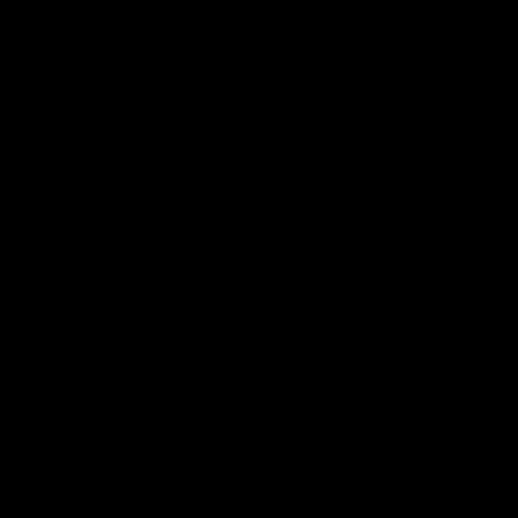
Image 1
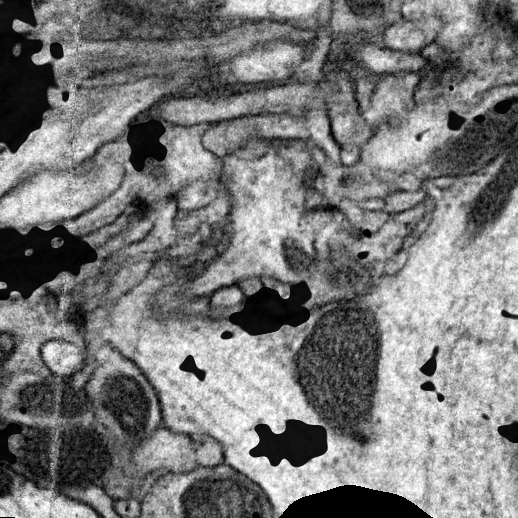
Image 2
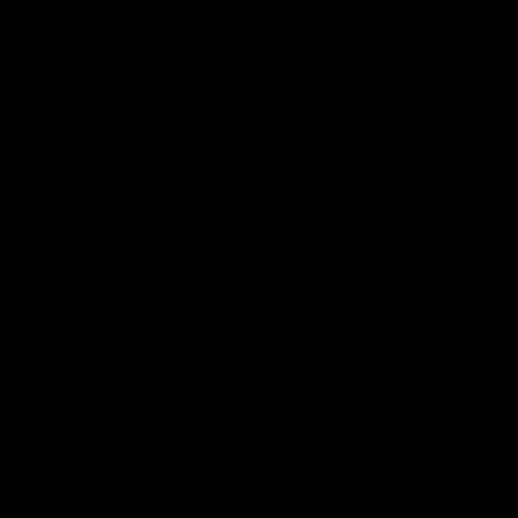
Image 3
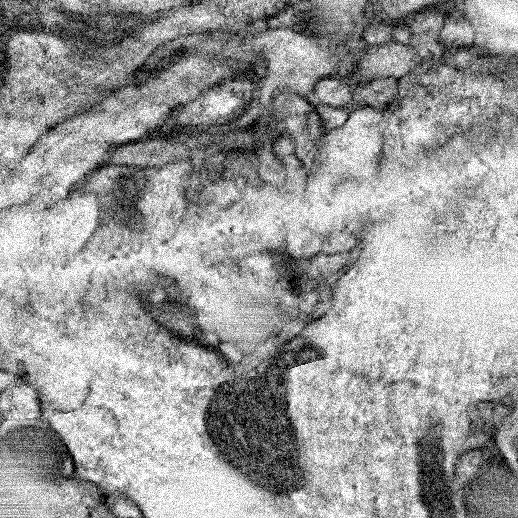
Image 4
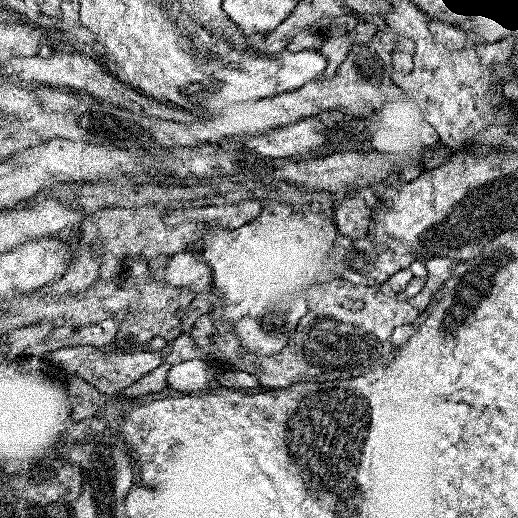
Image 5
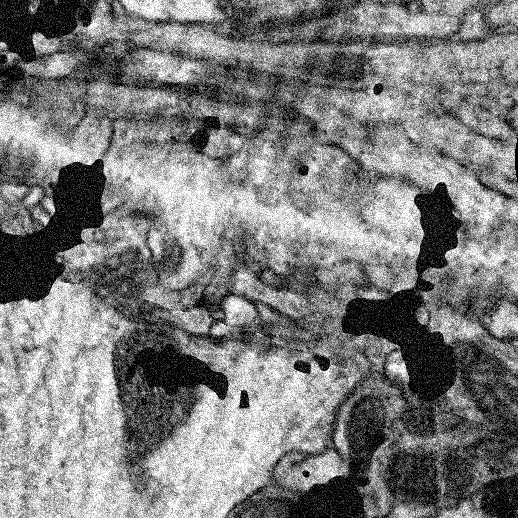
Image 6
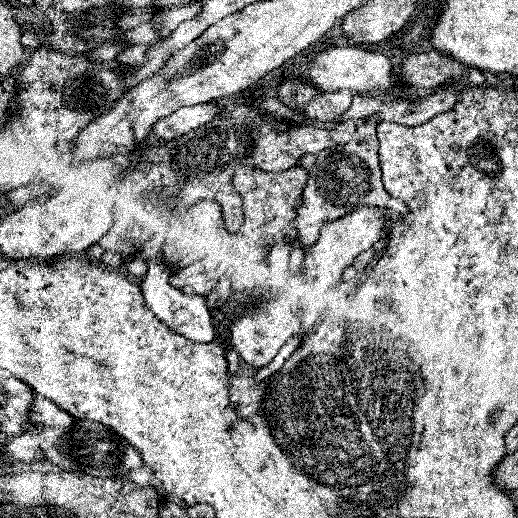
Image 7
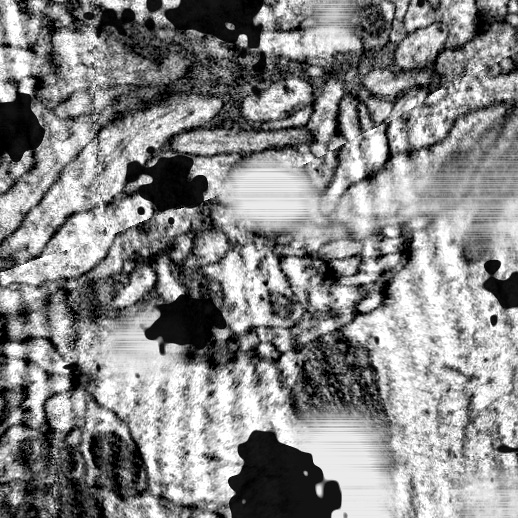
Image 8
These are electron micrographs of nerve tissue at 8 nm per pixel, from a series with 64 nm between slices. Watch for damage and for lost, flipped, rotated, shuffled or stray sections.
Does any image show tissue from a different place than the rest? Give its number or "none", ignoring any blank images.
none

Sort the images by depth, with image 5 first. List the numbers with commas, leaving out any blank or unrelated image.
5, 6, 2, 8, 4, 7

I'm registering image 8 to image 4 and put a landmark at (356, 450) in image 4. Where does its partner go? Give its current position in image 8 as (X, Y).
(453, 443)

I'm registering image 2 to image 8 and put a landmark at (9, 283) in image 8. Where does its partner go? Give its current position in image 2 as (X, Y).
(5, 218)

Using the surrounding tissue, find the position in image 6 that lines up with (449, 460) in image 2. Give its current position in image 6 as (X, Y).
(45, 481)

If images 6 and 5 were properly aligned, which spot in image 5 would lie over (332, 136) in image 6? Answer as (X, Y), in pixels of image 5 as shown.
(115, 197)

